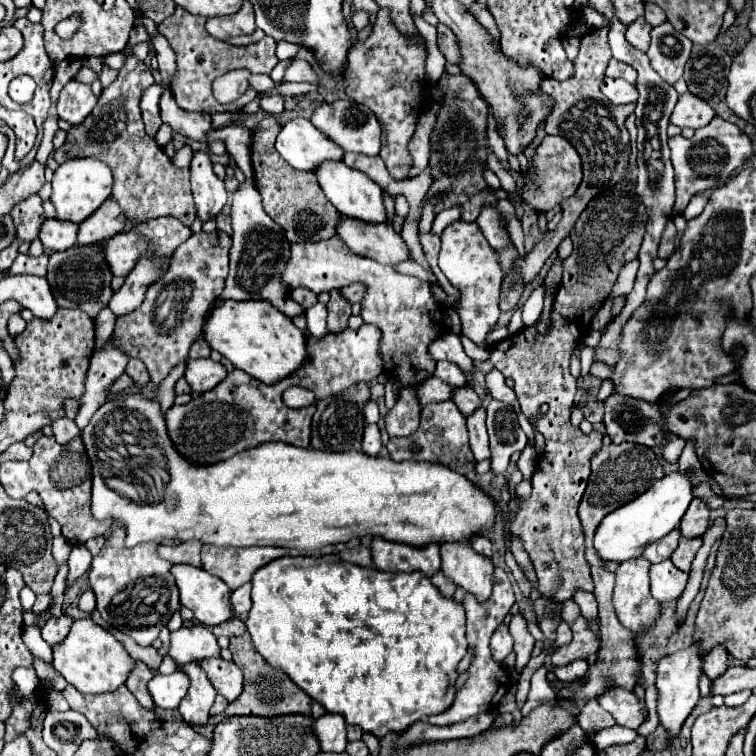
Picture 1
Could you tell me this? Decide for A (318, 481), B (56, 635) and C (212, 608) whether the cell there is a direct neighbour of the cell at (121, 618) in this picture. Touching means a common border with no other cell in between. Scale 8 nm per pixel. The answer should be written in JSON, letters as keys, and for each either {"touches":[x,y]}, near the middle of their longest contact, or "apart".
{"A":{"touches":[135,545]},"B":"apart","C":{"touches":[176,584]}}

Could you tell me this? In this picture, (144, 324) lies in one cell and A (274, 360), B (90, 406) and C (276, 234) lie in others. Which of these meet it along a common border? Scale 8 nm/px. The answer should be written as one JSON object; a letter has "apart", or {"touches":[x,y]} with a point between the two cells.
{"A":{"touches":[206,317]},"B":{"touches":[120,348]},"C":{"touches":[229,265]}}

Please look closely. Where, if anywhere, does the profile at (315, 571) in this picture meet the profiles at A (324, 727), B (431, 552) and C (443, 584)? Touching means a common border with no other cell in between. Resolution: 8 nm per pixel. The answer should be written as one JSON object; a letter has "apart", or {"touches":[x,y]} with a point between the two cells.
{"A":{"touches":[340,715]},"B":{"touches":[402,572]},"C":{"touches":[438,590]}}

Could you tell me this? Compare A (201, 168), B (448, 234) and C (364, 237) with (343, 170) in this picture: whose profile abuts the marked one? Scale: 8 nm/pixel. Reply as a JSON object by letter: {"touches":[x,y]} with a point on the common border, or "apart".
{"A":"apart","B":"apart","C":{"touches":[362,221]}}

